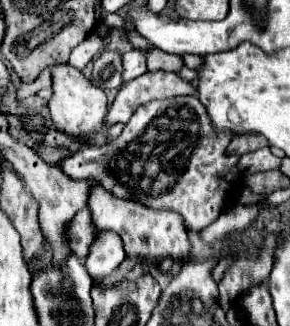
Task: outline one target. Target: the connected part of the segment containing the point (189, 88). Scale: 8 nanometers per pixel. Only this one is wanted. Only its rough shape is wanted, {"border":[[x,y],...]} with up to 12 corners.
{"border":[[156,71],[120,87],[106,125],[126,125],[154,99],[194,95],[194,83]]}

